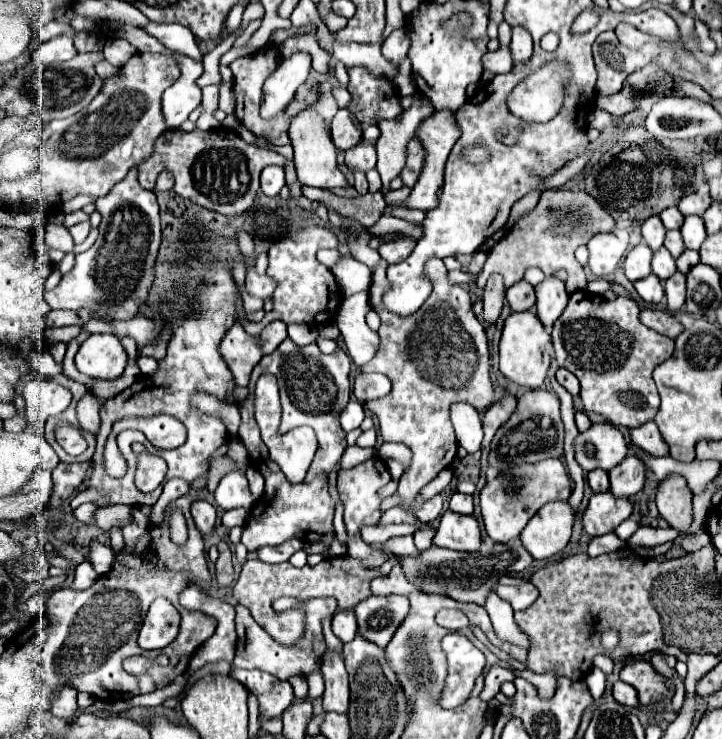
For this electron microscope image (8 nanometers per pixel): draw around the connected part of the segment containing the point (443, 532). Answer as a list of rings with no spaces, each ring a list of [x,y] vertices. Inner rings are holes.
[[[446,512],[440,518],[434,544],[440,548],[476,552],[480,548],[480,526],[474,516],[460,516],[456,512]]]

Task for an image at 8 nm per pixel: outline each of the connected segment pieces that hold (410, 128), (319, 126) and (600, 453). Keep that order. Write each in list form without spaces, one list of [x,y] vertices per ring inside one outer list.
[[[416,94],[412,108],[404,110],[402,116],[398,116],[396,120],[382,120],[378,124],[382,134],[376,142],[376,150],[378,150],[376,170],[382,176],[382,194],[390,190],[390,182],[402,172],[406,164],[406,144],[414,136],[420,122],[432,114],[434,108],[432,104],[428,104],[428,98]]]
[[[306,106],[302,112],[298,112],[290,126],[288,126],[288,136],[290,144],[294,148],[294,162],[296,162],[296,172],[298,180],[308,186],[316,188],[332,188],[332,186],[346,186],[344,174],[338,170],[336,162],[336,146],[330,138],[330,128],[328,122],[316,112],[314,106]]]
[[[604,422],[604,424],[592,424],[588,432],[578,434],[576,438],[576,460],[584,468],[584,472],[590,470],[612,470],[618,466],[628,454],[628,444],[622,436],[622,432]]]

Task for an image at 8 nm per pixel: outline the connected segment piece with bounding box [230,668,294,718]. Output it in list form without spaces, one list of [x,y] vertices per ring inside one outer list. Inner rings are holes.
[[[230,668],[230,676],[240,680],[250,692],[256,694],[260,702],[260,714],[274,718],[280,716],[288,704],[294,702],[294,692],[288,682],[278,680],[276,676],[262,670],[238,670]]]

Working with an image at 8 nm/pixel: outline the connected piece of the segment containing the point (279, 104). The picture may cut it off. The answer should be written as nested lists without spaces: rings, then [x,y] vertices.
[[[298,52],[292,58],[284,58],[276,72],[264,82],[264,100],[260,106],[260,116],[270,120],[282,114],[292,102],[298,86],[306,80],[310,70],[310,56]]]

